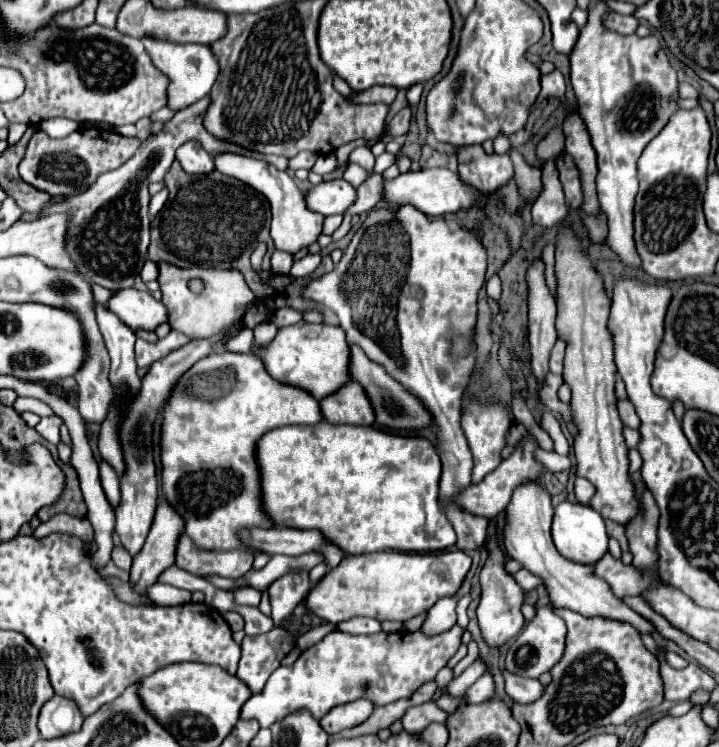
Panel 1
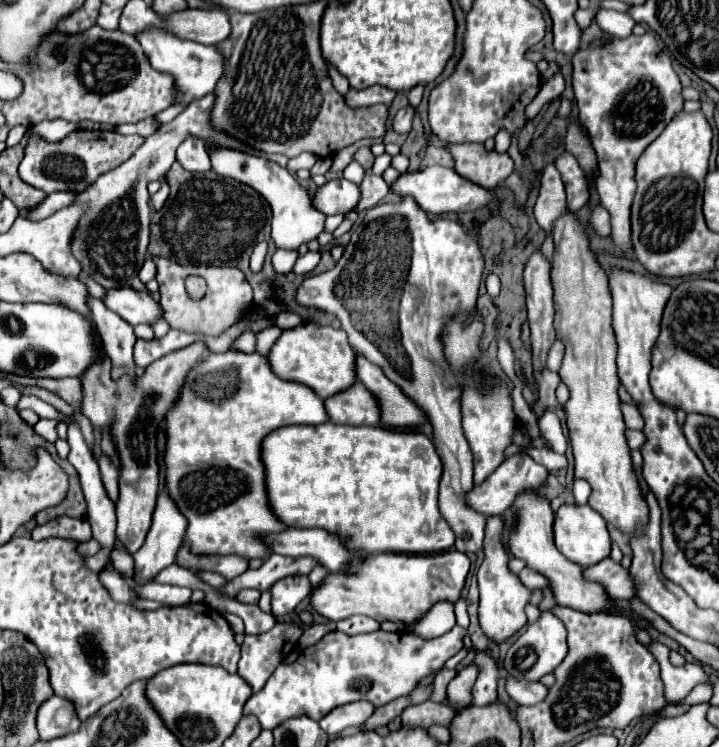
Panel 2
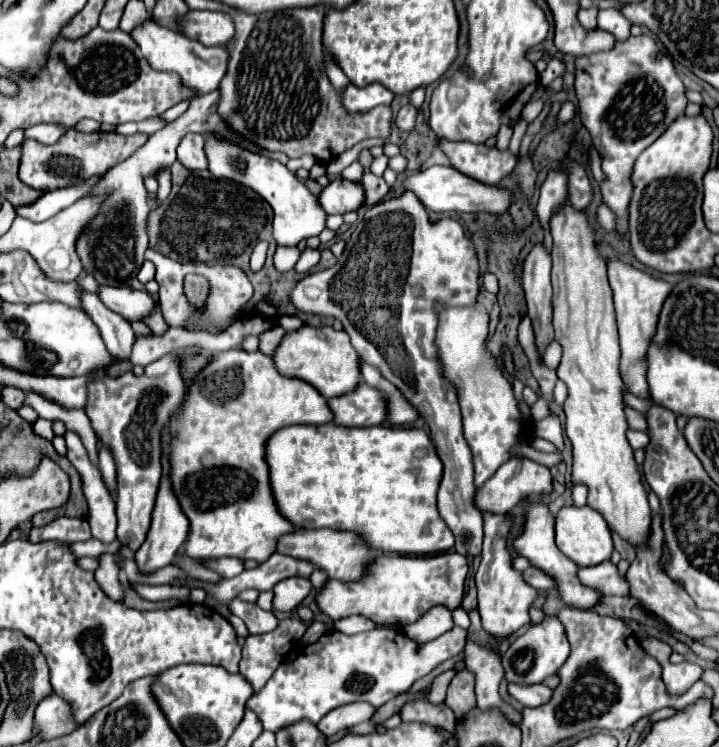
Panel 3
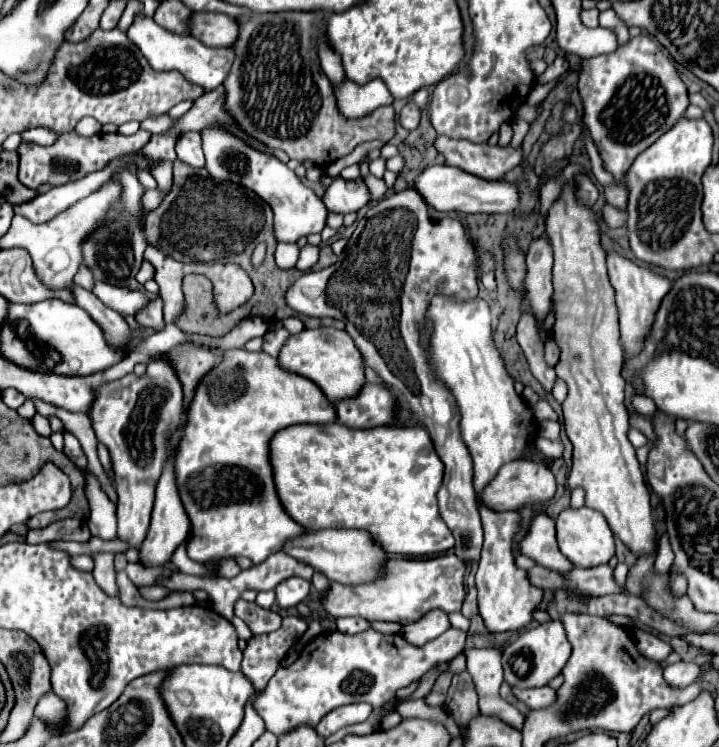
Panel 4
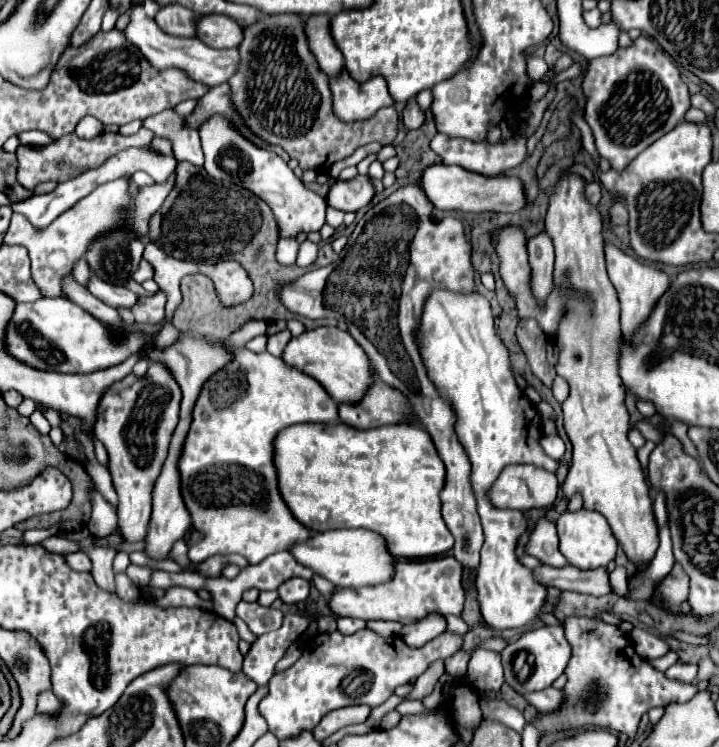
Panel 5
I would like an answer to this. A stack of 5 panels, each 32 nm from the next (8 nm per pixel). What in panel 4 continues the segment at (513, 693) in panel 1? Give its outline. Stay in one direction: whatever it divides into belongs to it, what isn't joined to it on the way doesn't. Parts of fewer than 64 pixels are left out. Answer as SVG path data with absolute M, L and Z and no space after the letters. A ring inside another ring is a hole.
M544 686L544 688L536 688L536 690L516 690L512 688L514 694L530 708L548 708L556 702L558 698L558 692L552 690L550 686Z

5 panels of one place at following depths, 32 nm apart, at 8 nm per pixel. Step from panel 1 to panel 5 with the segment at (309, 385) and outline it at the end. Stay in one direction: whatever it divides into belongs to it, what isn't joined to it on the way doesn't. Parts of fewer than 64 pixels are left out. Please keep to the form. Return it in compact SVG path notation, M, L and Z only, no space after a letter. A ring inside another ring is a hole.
M320 326L292 338L282 354L282 360L286 364L294 364L304 374L316 378L338 404L358 404L374 382L374 368L366 352L360 348L360 344L356 344L356 340L348 332L336 326Z

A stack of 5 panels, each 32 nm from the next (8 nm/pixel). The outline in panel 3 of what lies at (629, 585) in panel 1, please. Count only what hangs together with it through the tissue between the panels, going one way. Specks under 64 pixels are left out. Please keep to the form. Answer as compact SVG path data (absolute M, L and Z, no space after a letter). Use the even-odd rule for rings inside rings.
M602 562L590 568L578 568L578 580L580 584L596 590L602 596L606 594L628 596L628 584L624 578L618 576L618 570L612 562Z

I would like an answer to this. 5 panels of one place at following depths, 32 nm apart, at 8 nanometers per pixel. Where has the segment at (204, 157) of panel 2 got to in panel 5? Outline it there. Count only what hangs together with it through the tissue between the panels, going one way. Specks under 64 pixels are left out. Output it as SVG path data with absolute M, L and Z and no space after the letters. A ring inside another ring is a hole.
M166 108L164 112L158 112L156 116L146 118L144 128L152 130L156 136L164 136L164 138L172 140L174 158L178 162L186 160L196 166L204 164L198 130L188 128L188 124L184 124L184 118L176 116L174 108Z

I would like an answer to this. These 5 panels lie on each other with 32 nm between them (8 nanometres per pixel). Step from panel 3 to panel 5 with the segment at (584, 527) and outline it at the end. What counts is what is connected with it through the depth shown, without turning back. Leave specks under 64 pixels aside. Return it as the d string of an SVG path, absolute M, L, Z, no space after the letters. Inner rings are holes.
M584 508L578 512L564 512L558 518L556 528L558 528L558 536L560 536L560 552L566 556L568 564L572 564L580 570L592 570L592 568L608 566L616 558L618 542L602 514L590 512Z

